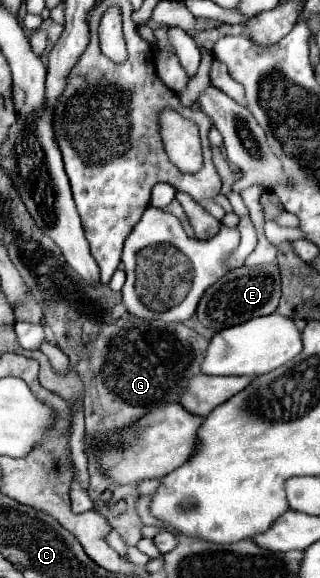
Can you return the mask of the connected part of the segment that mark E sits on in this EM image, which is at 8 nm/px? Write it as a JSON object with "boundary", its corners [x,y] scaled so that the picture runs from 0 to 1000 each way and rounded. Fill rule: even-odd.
{"boundary":[[[863,457],[756,464],[738,471],[713,471],[706,478],[694,478],[694,484],[681,484],[669,495],[644,502],[644,509],[619,526],[613,547],[644,567],[681,574],[713,564],[756,561],[781,550],[850,543],[869,533],[869,519],[875,519],[875,474]]]}

